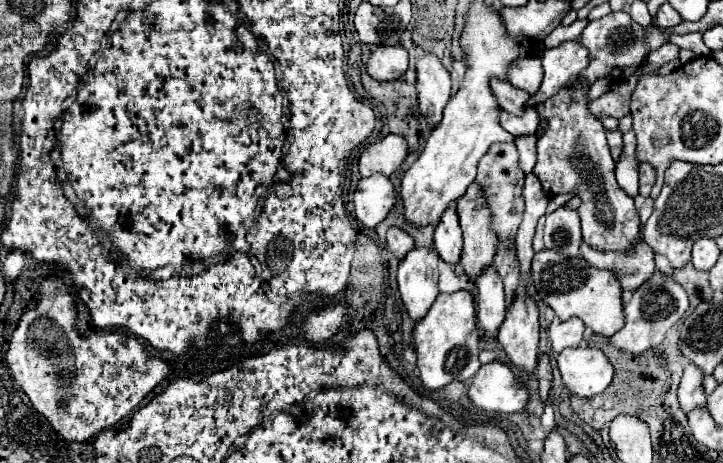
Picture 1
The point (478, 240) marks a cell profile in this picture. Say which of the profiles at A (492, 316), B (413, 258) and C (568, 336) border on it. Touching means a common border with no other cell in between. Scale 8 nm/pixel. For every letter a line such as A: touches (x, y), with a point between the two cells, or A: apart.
A: touches (483, 271)
B: apart
C: apart

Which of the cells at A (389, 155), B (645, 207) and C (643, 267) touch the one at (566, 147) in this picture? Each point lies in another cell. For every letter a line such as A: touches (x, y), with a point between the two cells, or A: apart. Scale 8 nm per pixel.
A: apart
B: touches (637, 212)
C: touches (611, 250)

